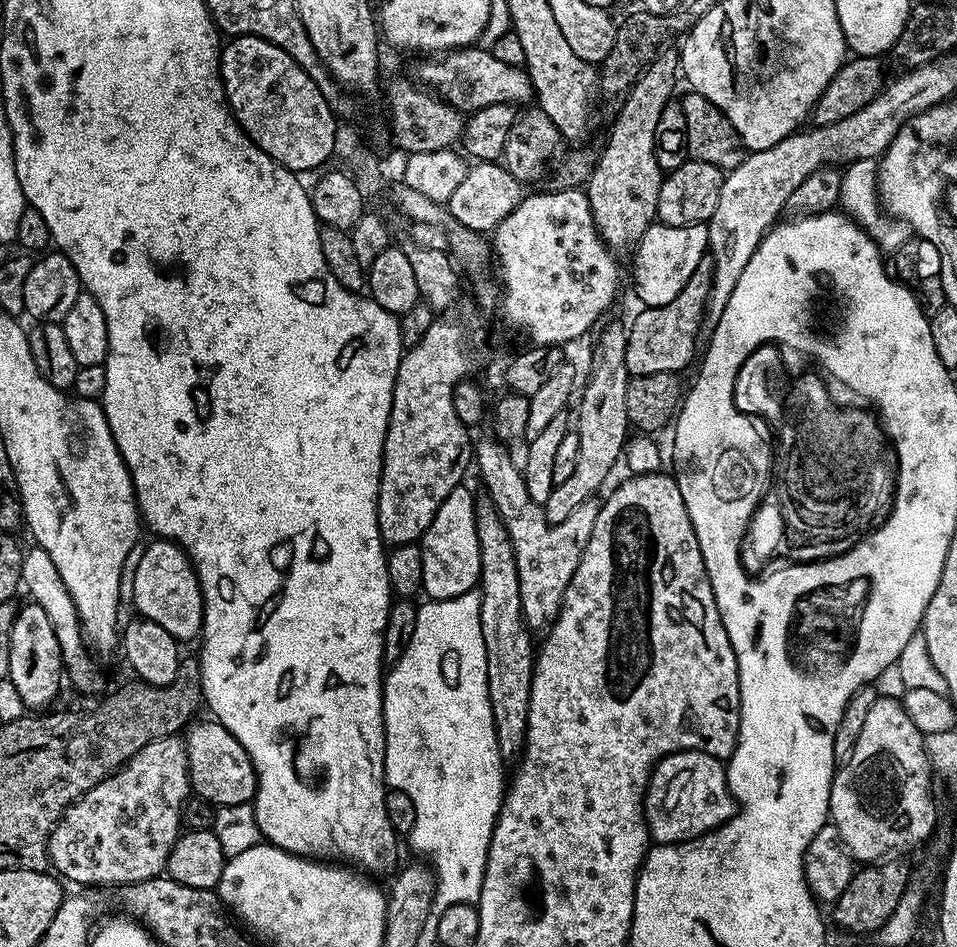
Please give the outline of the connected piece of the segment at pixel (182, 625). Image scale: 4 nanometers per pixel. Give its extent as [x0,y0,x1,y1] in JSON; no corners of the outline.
[130,538,204,641]

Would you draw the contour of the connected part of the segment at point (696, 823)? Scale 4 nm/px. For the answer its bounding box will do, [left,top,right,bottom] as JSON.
[644,752,737,844]

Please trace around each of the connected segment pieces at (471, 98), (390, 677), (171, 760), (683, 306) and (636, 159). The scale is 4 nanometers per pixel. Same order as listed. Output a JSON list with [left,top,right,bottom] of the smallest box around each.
[[415,46,533,112],[384,590,506,913],[48,735,189,886],[626,258,712,377],[586,50,680,253]]

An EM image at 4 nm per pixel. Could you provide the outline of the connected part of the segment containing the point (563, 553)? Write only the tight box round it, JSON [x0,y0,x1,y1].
[470,426,601,630]

